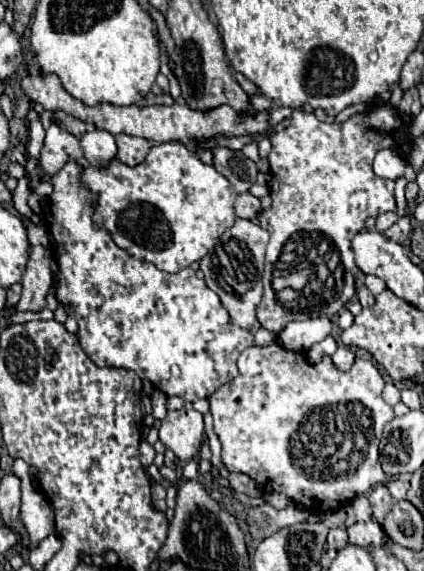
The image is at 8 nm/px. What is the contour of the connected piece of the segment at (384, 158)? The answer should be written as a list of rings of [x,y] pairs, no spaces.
[[[383,149],[383,151],[379,151],[379,153],[375,155],[373,171],[375,171],[375,175],[379,175],[379,177],[383,177],[383,179],[397,181],[397,179],[403,177],[403,173],[405,173],[405,161],[403,161],[403,157],[401,157],[397,151]]]

